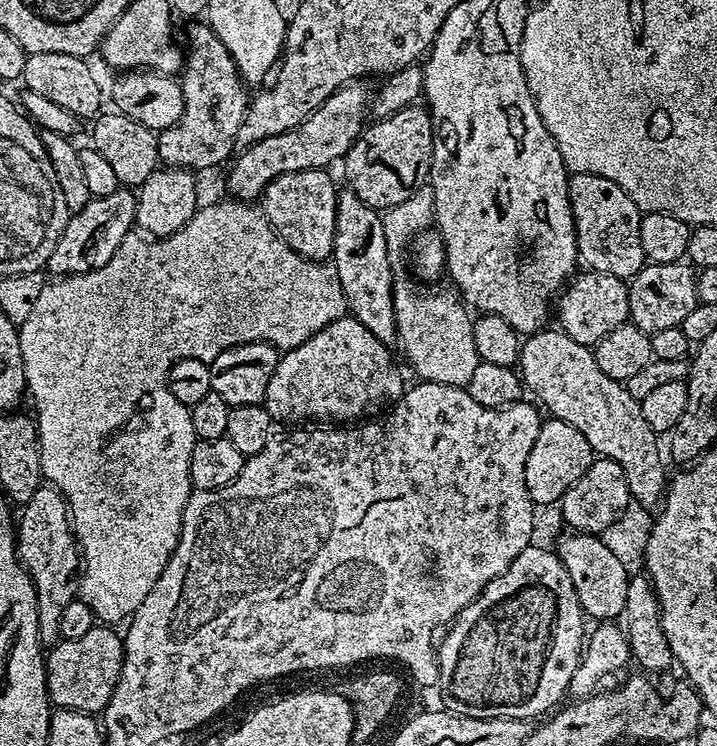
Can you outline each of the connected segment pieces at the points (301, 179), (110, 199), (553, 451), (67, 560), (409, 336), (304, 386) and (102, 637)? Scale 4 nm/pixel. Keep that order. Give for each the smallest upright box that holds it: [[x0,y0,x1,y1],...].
[[262,168,338,262],[47,186,136,278],[526,418,594,505],[16,486,78,646],[393,279,481,386],[262,314,406,426],[44,626,124,714]]

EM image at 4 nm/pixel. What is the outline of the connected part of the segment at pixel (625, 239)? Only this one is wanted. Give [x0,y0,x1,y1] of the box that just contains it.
[568,172,646,281]

